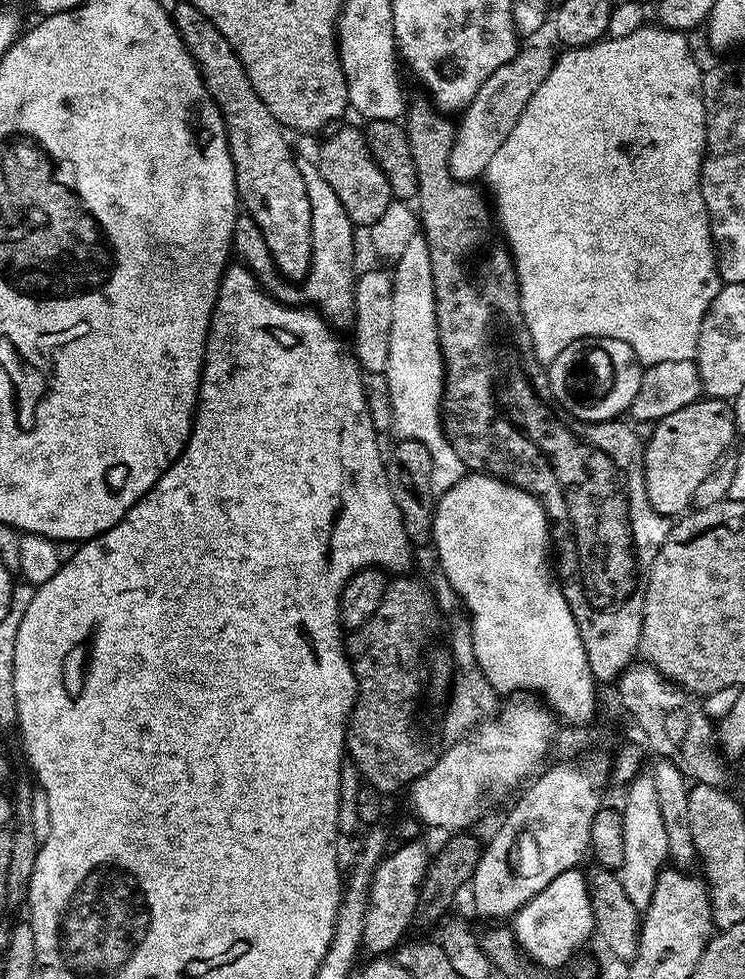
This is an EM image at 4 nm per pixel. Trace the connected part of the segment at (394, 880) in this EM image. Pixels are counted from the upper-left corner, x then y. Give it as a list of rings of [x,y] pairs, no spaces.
[[[419,839],[408,843],[401,843],[397,852],[389,851],[384,859],[376,865],[371,882],[368,883],[368,909],[364,918],[363,947],[369,948],[372,954],[388,954],[405,939],[407,930],[416,920],[416,905],[420,902],[420,883],[428,869],[430,848],[422,844]]]

